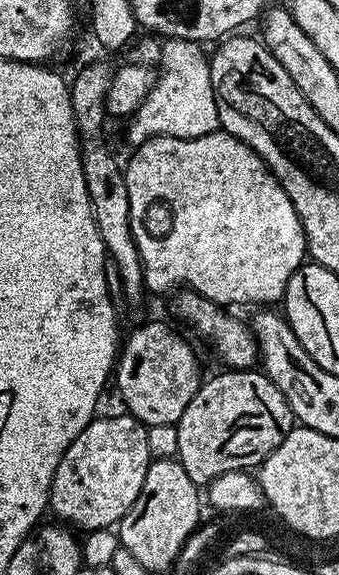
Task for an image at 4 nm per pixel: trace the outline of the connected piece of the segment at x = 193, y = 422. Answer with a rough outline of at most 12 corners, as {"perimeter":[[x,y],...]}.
{"perimeter":[[223,369],[180,416],[199,488],[257,467],[295,429],[265,372]]}

